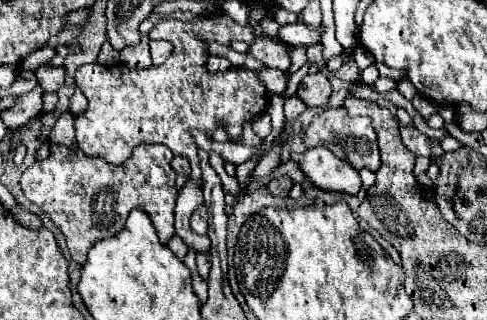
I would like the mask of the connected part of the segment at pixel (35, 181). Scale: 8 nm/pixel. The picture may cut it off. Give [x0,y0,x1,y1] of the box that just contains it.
[20,144,178,266]

